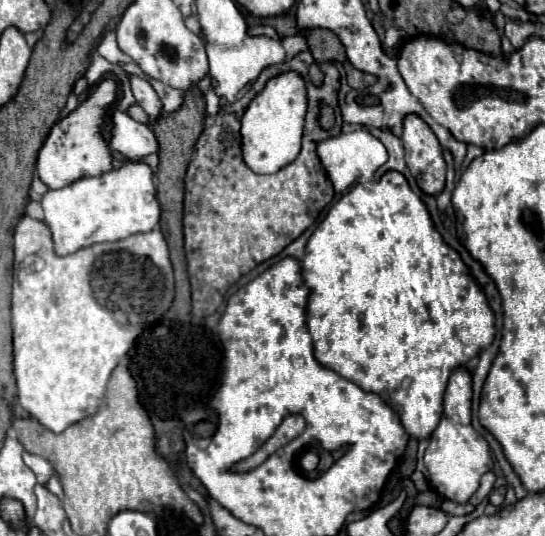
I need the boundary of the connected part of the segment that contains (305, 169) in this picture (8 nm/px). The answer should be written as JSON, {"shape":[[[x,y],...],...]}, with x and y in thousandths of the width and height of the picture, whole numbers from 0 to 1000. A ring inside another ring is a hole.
{"shape":[[[561,93],[543,101],[536,112],[521,112],[514,119],[484,127],[481,138],[470,146],[470,153],[462,157],[459,172],[444,183],[448,190],[459,190],[459,183],[481,168],[488,146],[510,134],[547,131],[554,138],[565,164],[565,213],[561,213],[554,280],[536,306],[492,328],[462,321],[440,295],[440,269],[433,243],[429,250],[415,250],[415,257],[393,243],[378,243],[360,269],[360,284],[341,321],[341,366],[338,366],[338,444],[341,444],[345,515],[352,530],[352,586],[360,593],[396,582],[422,530],[429,530],[444,511],[459,507],[470,493],[514,474],[583,407],[583,399],[613,369],[613,347],[598,325],[598,313],[583,295],[580,272],[591,261],[624,250],[624,201],[620,201],[624,138],[613,116],[591,116],[587,127],[598,142],[598,153],[591,164],[580,164],[565,142],[565,127],[572,116],[576,108]],[[587,190],[613,201],[617,231],[609,243],[594,243],[583,228]],[[393,310],[407,317],[407,325],[400,325],[400,336],[393,336]]]}

